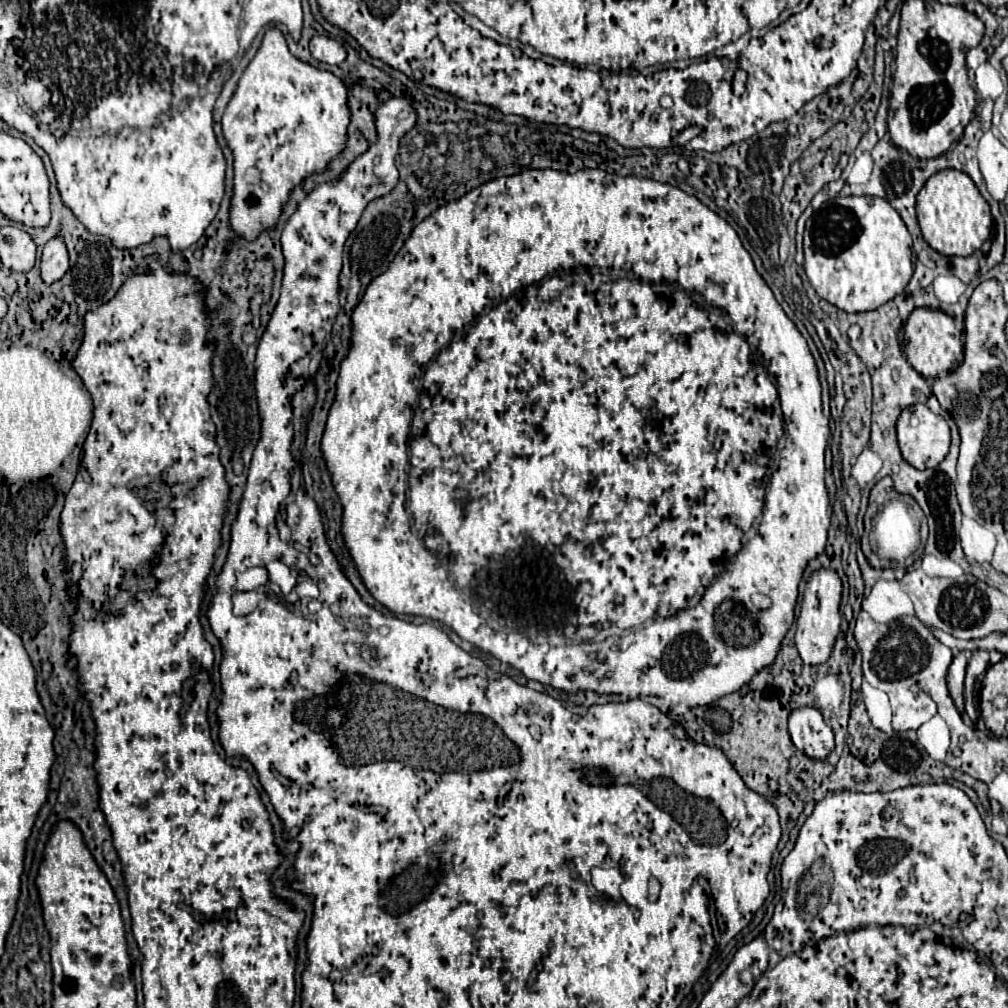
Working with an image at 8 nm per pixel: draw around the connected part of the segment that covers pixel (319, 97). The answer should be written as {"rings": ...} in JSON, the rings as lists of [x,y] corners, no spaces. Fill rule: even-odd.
{"rings":[[[268,29],[266,35],[264,35],[264,41],[262,41],[262,45],[260,45],[260,49],[258,49],[258,53],[256,53],[256,57],[254,57],[254,59],[250,61],[250,65],[246,67],[246,71],[244,71],[240,83],[238,83],[238,89],[236,89],[234,97],[230,99],[230,103],[228,103],[226,111],[224,111],[224,117],[222,117],[224,137],[226,137],[226,141],[228,141],[228,147],[230,147],[232,153],[234,153],[234,199],[232,199],[232,209],[230,209],[230,225],[232,225],[232,229],[234,229],[238,235],[244,235],[244,237],[250,241],[250,239],[258,237],[264,229],[274,227],[274,223],[276,223],[278,217],[280,217],[282,205],[284,205],[284,203],[288,201],[288,197],[290,197],[290,191],[292,191],[304,177],[308,177],[308,175],[312,175],[312,173],[318,173],[318,171],[324,171],[326,165],[344,149],[348,123],[350,123],[350,111],[348,111],[348,105],[346,105],[346,85],[344,85],[338,77],[334,77],[332,73],[320,71],[320,69],[316,69],[316,67],[312,67],[312,65],[302,63],[300,59],[296,59],[296,57],[288,51],[288,45],[286,45],[282,33],[280,33],[278,29]],[[250,167],[256,167],[256,169],[258,169],[258,177],[260,177],[260,179],[258,179],[256,183],[250,183],[250,181],[246,179],[246,171],[248,171]]]}

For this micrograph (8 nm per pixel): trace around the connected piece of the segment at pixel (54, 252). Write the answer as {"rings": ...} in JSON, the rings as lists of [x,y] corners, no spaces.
{"rings":[[[54,237],[46,243],[42,251],[40,261],[40,277],[46,285],[52,285],[62,279],[62,275],[68,271],[68,253],[64,247],[64,241],[60,237]]]}

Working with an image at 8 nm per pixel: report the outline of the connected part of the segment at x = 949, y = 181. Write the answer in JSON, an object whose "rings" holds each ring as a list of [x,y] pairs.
{"rings":[[[944,169],[932,175],[916,197],[916,213],[924,241],[940,255],[966,257],[976,253],[992,231],[992,213],[974,181],[956,169]]]}

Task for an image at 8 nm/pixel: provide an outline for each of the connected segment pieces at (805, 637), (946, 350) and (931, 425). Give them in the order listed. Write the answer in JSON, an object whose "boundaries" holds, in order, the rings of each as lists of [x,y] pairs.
{"boundaries":[[[[818,569],[812,573],[812,577],[806,583],[800,617],[796,621],[796,649],[806,665],[820,665],[824,663],[832,647],[836,643],[838,631],[840,631],[840,595],[842,595],[842,581],[836,571],[832,569]]],[[[914,309],[904,323],[902,349],[908,357],[908,363],[926,379],[936,379],[940,375],[952,373],[964,359],[962,333],[956,329],[952,317],[940,309]]],[[[916,403],[916,405],[906,407],[896,423],[896,431],[898,431],[898,445],[902,451],[902,457],[916,469],[938,467],[950,451],[950,427],[948,427],[948,423],[940,415],[932,413],[926,405]]]]}

